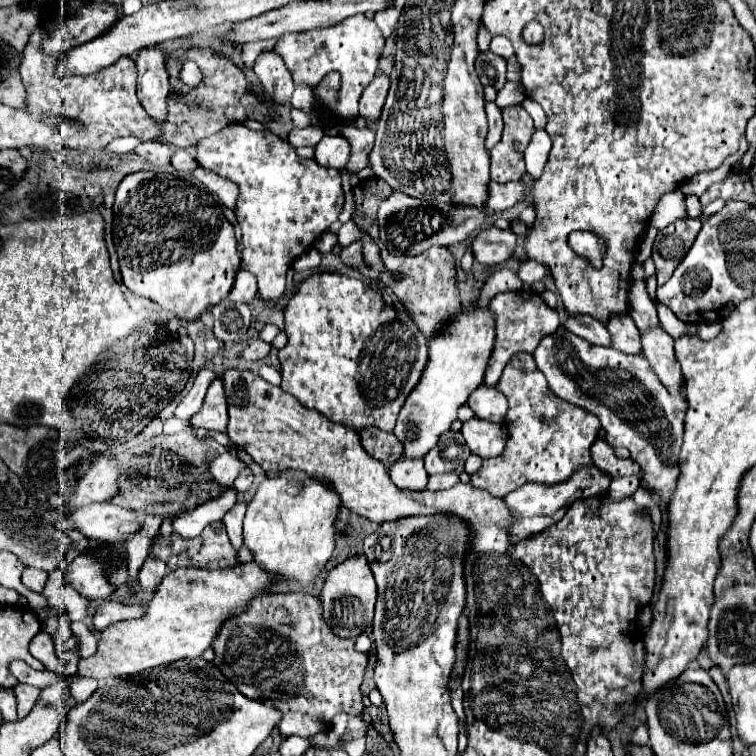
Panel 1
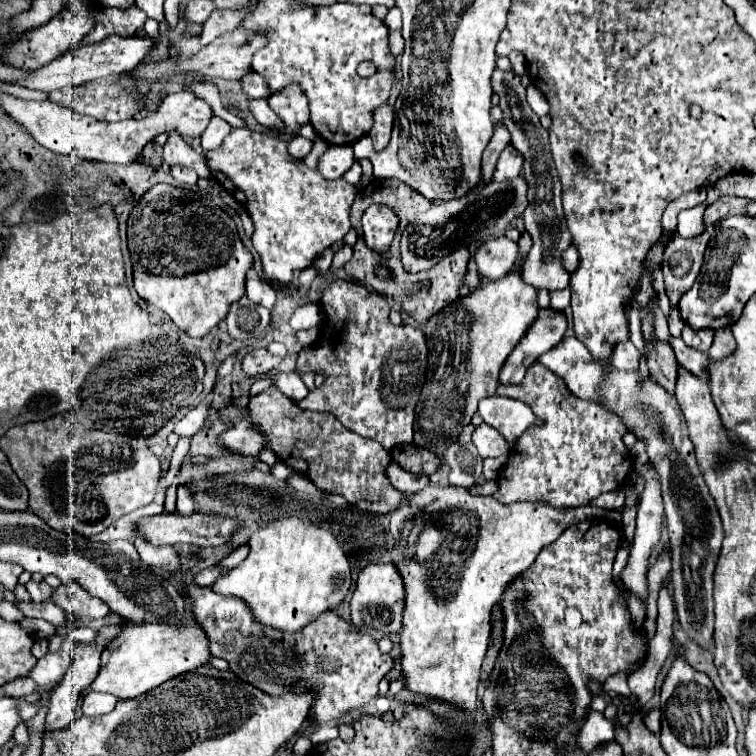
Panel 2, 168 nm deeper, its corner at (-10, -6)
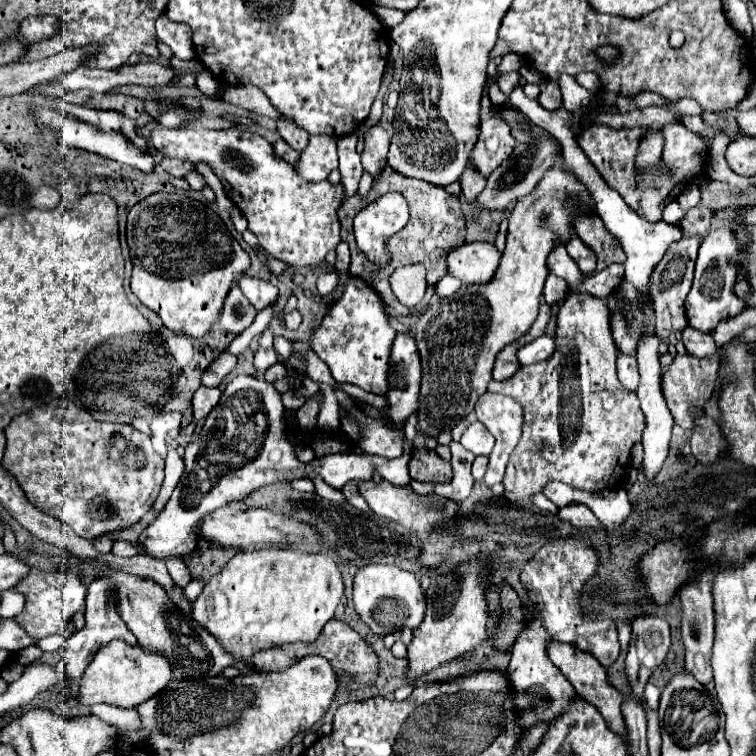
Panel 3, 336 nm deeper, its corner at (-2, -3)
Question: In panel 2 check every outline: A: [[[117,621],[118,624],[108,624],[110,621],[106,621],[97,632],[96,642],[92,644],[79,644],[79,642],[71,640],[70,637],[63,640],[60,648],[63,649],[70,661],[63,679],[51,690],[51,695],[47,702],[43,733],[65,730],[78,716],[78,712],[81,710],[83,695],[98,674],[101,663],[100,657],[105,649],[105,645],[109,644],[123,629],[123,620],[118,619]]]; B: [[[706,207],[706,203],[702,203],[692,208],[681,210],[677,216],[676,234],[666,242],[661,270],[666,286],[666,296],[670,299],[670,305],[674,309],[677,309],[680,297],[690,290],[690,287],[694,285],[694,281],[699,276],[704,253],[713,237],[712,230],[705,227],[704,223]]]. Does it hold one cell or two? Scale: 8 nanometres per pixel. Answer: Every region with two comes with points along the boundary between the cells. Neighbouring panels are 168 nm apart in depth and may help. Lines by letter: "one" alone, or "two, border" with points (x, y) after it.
A: one
B: two, border (709, 229), (688, 238), (676, 234)

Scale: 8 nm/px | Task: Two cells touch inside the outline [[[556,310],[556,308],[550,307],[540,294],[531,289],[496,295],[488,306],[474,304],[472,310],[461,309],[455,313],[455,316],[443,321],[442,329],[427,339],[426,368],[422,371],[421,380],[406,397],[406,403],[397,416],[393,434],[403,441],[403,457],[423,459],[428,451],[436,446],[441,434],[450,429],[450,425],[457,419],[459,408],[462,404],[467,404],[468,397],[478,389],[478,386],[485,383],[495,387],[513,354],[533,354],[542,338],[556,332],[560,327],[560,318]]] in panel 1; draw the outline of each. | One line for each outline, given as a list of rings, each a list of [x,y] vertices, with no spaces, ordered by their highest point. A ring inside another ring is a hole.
[[[532,289],[496,295],[488,307],[496,318],[497,339],[485,372],[484,383],[495,387],[513,354],[533,354],[542,338],[553,334],[560,327],[560,318],[557,309],[550,307],[542,296]]]
[[[474,304],[472,310],[461,309],[455,316],[443,321],[442,329],[427,339],[428,352],[426,368],[422,371],[418,381],[406,403],[397,416],[397,423],[393,434],[403,441],[404,458],[424,458],[431,448],[434,448],[443,432],[450,429],[450,425],[457,419],[457,412],[462,404],[467,404],[468,397],[484,383],[485,372],[497,339],[496,318],[488,306]]]

